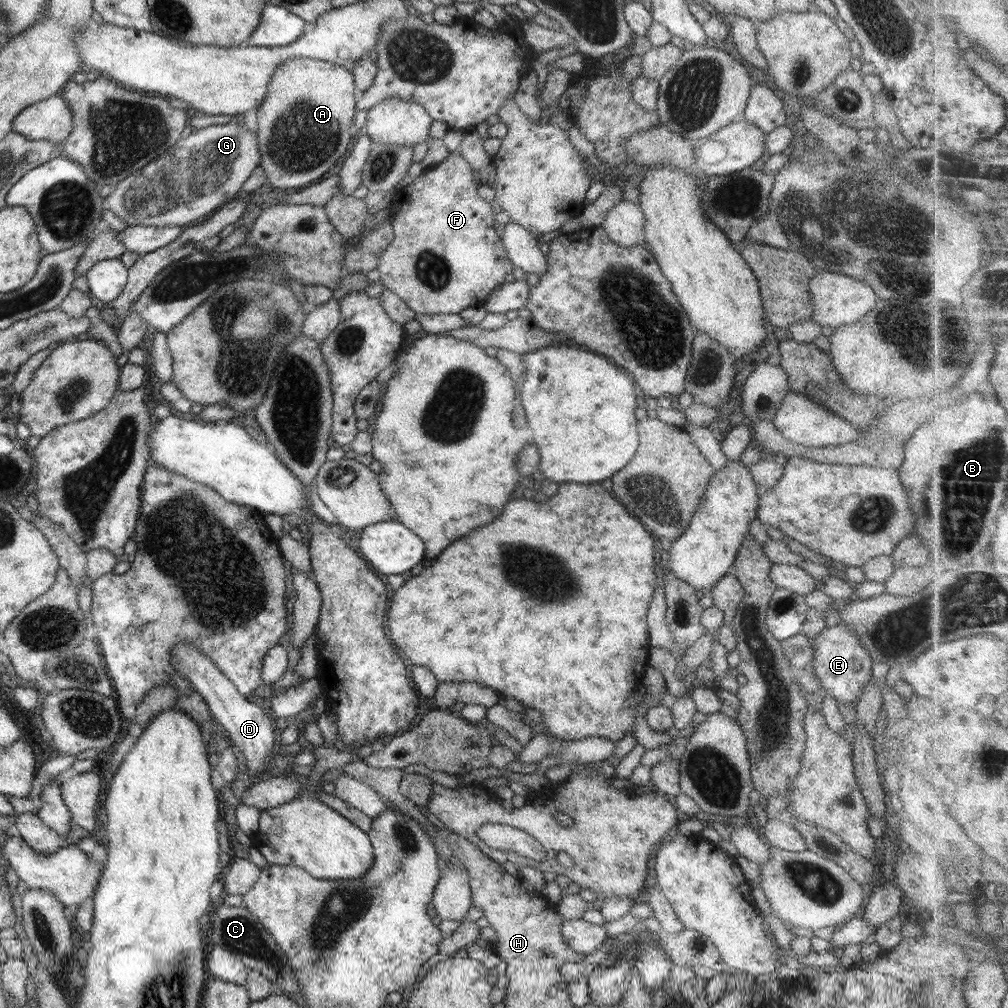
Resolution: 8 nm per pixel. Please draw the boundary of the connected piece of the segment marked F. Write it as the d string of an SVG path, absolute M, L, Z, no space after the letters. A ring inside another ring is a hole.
M450 154L439 165L421 172L412 183L397 188L393 194L389 204L393 240L378 256L376 268L379 283L405 302L415 315L458 314L463 308L483 306L486 297L510 273L512 263L493 229L496 208L479 196L478 185L467 162L459 154Z

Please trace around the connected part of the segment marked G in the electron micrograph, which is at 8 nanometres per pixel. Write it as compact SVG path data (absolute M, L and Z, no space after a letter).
M232 121L223 125L209 125L192 130L191 134L180 137L167 152L129 174L114 184L113 191L103 198L103 208L121 218L127 226L183 226L205 219L221 205L234 198L251 171L260 164L256 134L250 129L237 126Z

